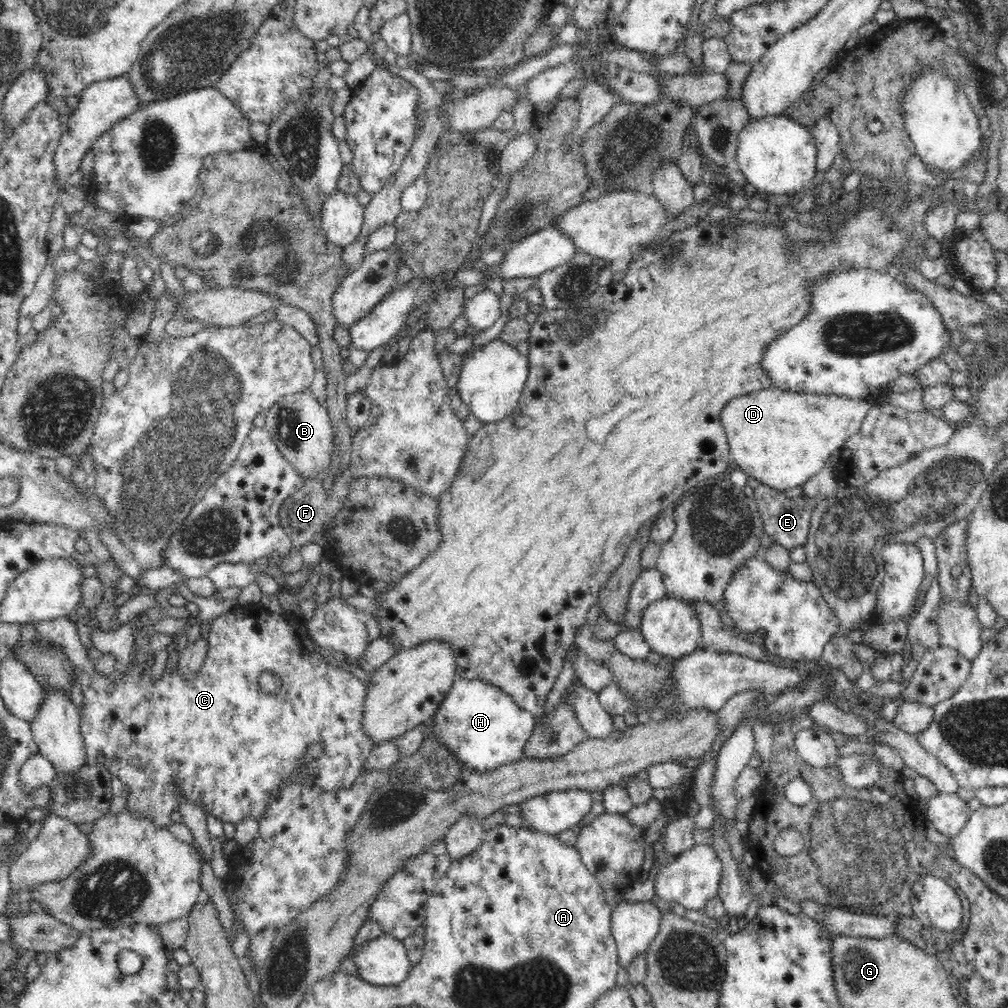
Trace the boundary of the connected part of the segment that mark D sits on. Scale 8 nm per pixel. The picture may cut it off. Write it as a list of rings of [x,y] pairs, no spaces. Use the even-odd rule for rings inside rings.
[[[774,385],[749,393],[730,400],[720,414],[731,460],[753,484],[767,484],[783,492],[818,474],[832,452],[842,450],[848,438],[858,434],[872,405],[866,399],[795,394]]]

